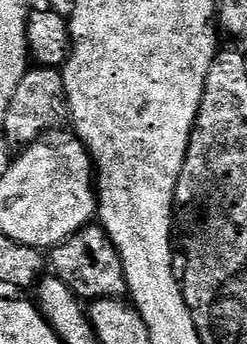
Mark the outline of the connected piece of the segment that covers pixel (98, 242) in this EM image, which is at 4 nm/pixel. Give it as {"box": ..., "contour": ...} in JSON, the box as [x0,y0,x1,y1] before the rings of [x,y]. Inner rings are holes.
{"box":[50,224,125,302],"contour":[[[99,224],[80,229],[69,241],[57,245],[50,253],[50,265],[55,276],[72,288],[85,302],[99,301],[101,297],[119,298],[125,292],[124,264],[108,233]],[[121,292],[121,293],[120,293]]]}

